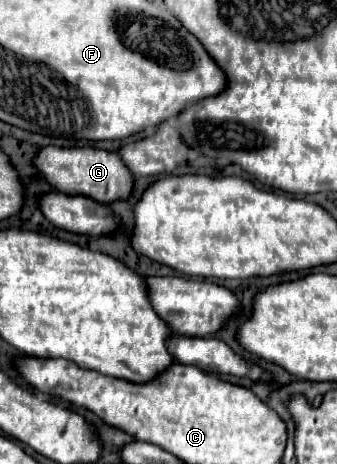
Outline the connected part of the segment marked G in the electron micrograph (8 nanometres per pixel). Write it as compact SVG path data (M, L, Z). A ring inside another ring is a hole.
M55 146L41 148L35 158L35 166L45 174L49 184L57 188L59 192L69 194L69 196L87 196L101 204L111 204L117 200L131 198L133 186L135 186L133 174L127 170L123 160L119 160L115 152L105 152L105 150L89 148L89 146L85 148L55 148Z

